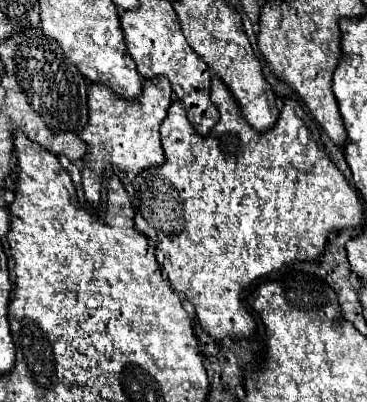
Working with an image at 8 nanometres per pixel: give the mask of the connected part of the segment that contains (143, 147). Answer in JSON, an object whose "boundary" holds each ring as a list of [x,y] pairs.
{"boundary":[[[155,77],[155,79],[143,79],[143,91],[139,97],[123,99],[117,97],[111,87],[101,83],[91,83],[89,87],[89,123],[83,127],[79,137],[87,145],[87,153],[83,155],[83,169],[81,169],[81,183],[85,197],[91,205],[101,203],[101,187],[105,181],[105,175],[113,167],[119,167],[121,171],[133,171],[139,173],[143,169],[155,167],[163,163],[163,149],[161,149],[161,137],[159,137],[159,125],[167,117],[167,109],[173,101],[173,91],[167,81],[167,77]]]}

